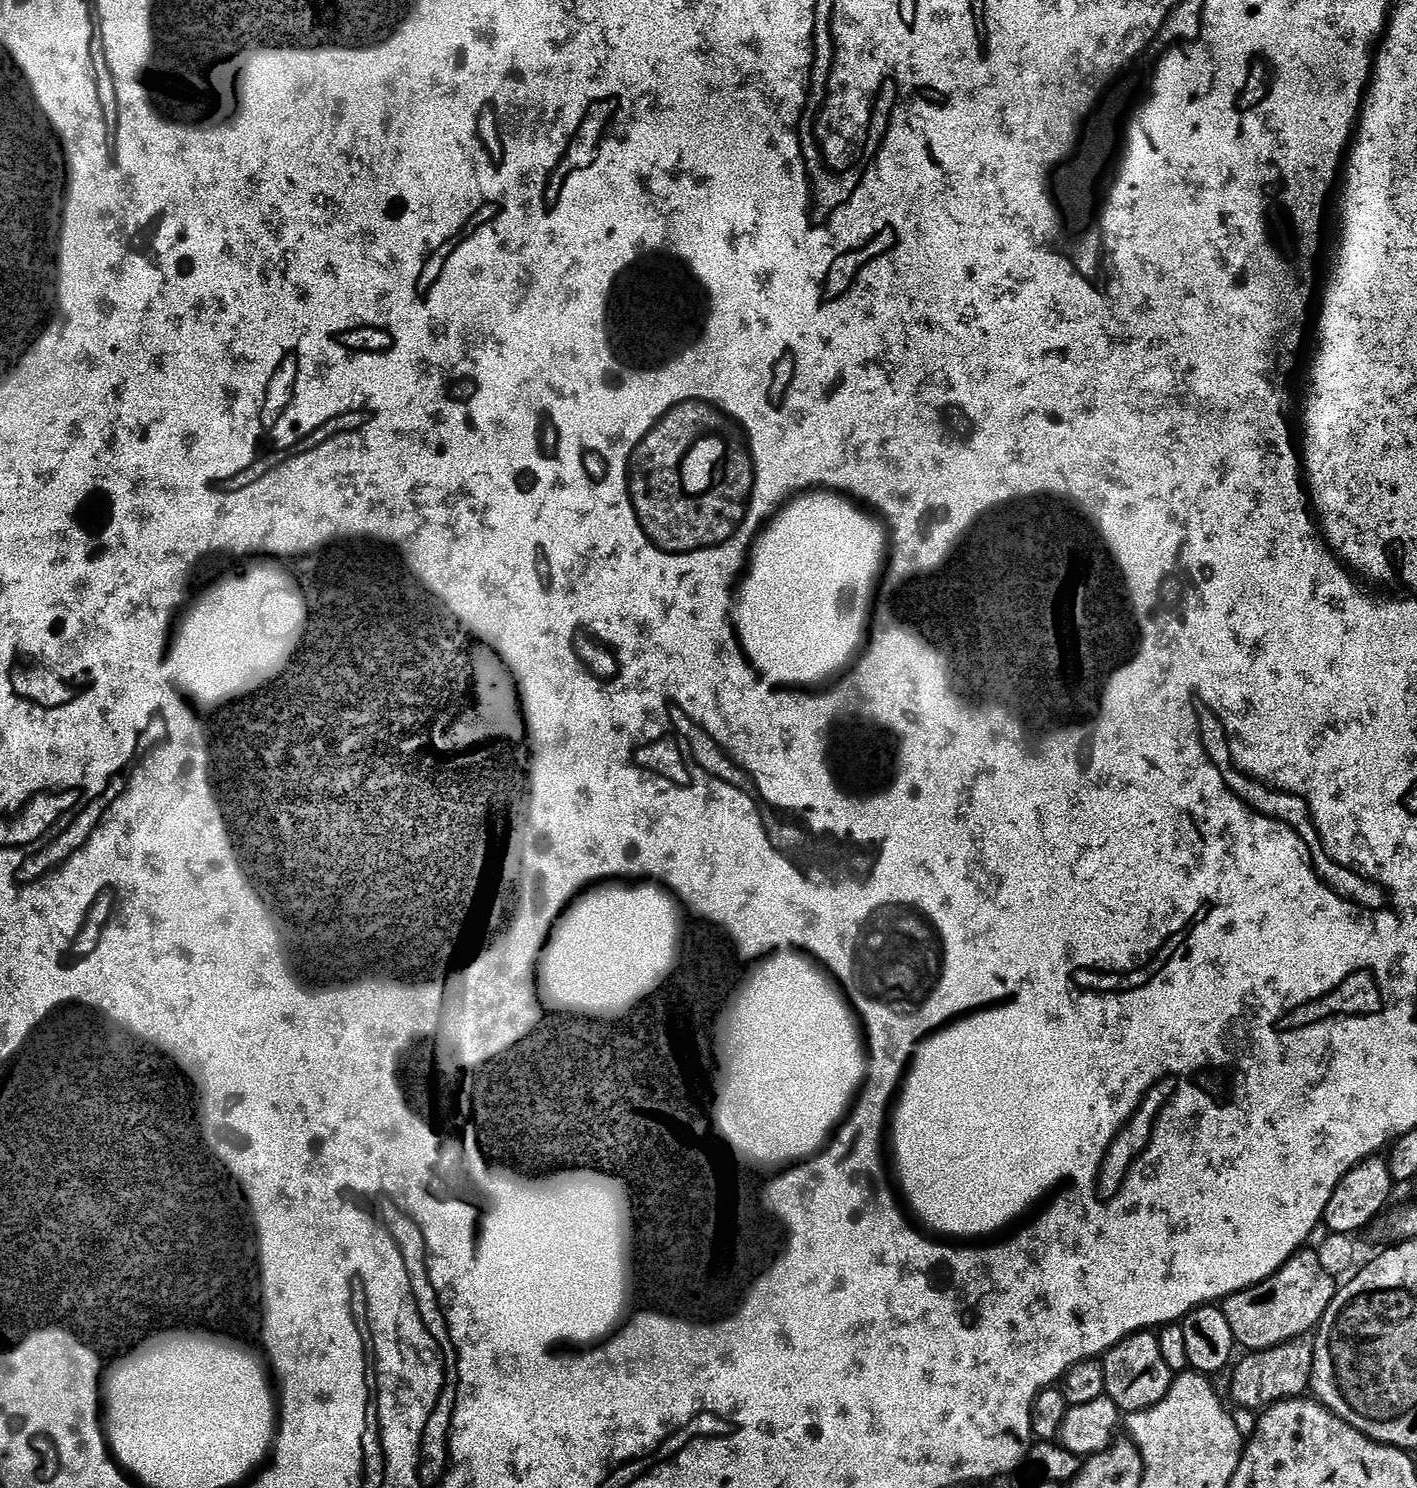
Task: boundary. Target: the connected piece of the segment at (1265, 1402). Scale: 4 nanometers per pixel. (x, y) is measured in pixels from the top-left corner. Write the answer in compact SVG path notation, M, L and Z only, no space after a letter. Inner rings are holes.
M1311 1335L1299 1336L1273 1348L1249 1351L1238 1364L1239 1360L1231 1369L1232 1396L1237 1400L1235 1403L1241 1408L1263 1410L1277 1404L1279 1400L1294 1400L1307 1393L1304 1391L1312 1380L1312 1371L1318 1368L1316 1345Z

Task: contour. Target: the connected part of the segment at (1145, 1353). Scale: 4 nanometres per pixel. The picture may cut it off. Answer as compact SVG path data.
M1155 1331L1135 1332L1133 1336L1115 1344L1104 1353L1102 1359L1106 1370L1106 1395L1120 1407L1121 1413L1142 1412L1153 1407L1162 1402L1171 1388L1174 1373L1170 1366L1166 1366L1160 1337Z

